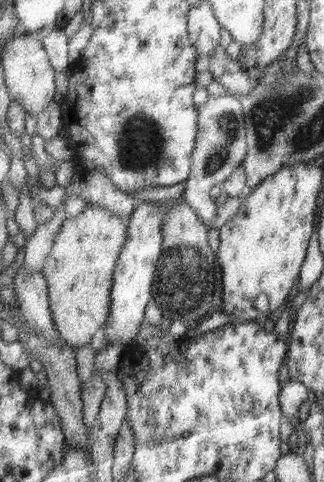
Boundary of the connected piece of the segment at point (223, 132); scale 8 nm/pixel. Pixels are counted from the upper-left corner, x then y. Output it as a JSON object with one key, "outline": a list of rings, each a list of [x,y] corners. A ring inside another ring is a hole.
{"outline":[[[235,95],[211,96],[198,108],[200,133],[193,152],[192,174],[185,182],[183,201],[200,215],[206,224],[217,217],[217,203],[211,199],[211,189],[228,181],[240,169],[248,154],[248,135],[244,105]]]}

